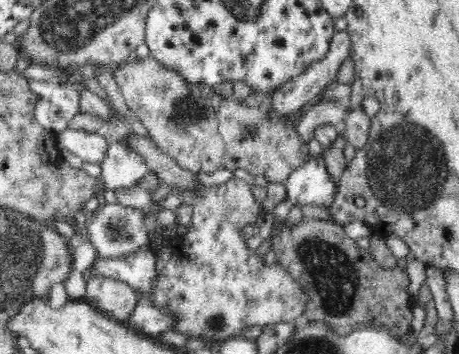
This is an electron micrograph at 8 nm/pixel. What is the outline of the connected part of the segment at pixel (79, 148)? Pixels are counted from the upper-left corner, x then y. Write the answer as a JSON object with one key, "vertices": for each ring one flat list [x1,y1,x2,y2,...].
{"vertices":[[67,128,55,135,59,150,73,153,87,164,101,166,111,146,110,140,101,132,74,131]]}

